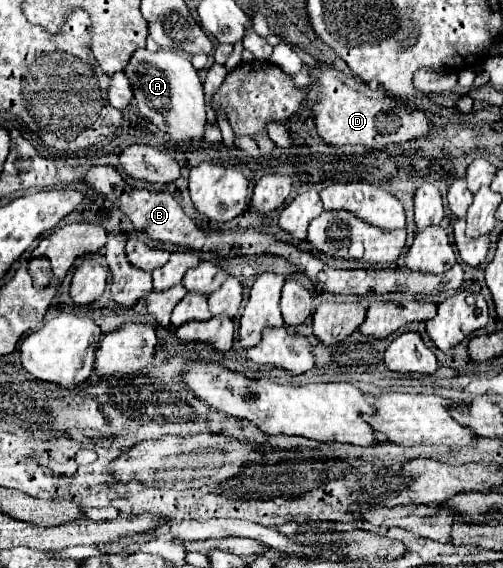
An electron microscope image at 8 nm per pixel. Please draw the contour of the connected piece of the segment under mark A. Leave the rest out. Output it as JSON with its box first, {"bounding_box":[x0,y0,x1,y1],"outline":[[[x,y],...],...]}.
{"bounding_box":[126,48,206,144],"outline":[[[140,48],[130,58],[126,76],[132,84],[134,100],[140,114],[150,124],[154,124],[162,134],[166,134],[170,140],[178,144],[196,142],[204,138],[206,130],[204,90],[198,72],[194,70],[190,58],[184,52],[158,50],[152,54],[146,48]]]}

